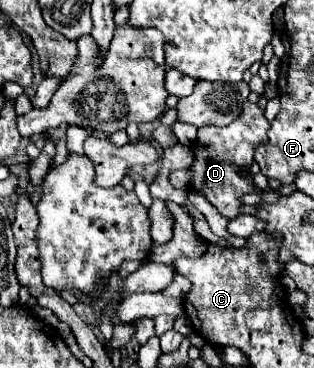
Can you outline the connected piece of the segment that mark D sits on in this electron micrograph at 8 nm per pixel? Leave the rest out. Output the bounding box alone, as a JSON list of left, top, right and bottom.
[189,101,269,219]

